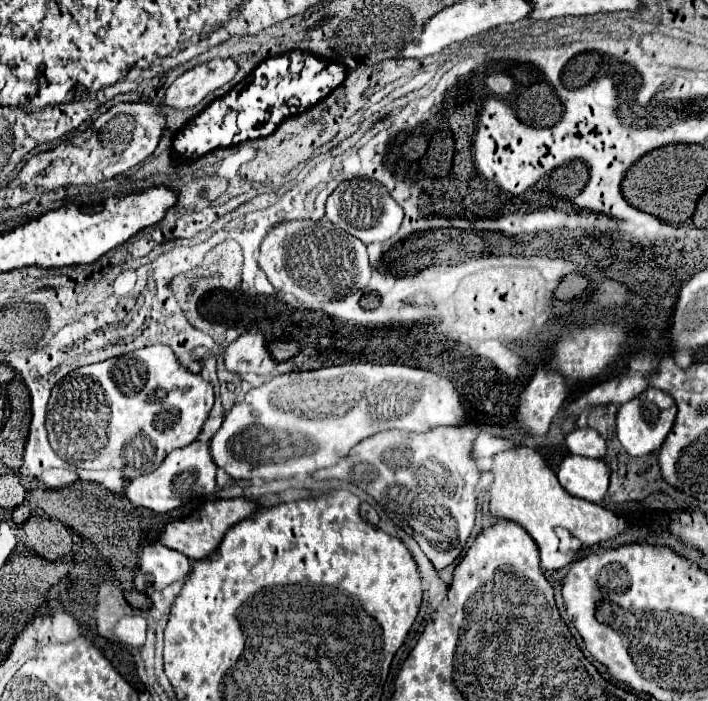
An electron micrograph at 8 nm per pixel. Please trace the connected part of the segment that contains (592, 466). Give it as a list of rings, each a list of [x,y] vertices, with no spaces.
[[[567,456],[557,470],[557,478],[565,490],[577,498],[601,504],[609,488],[611,468],[603,460]]]

